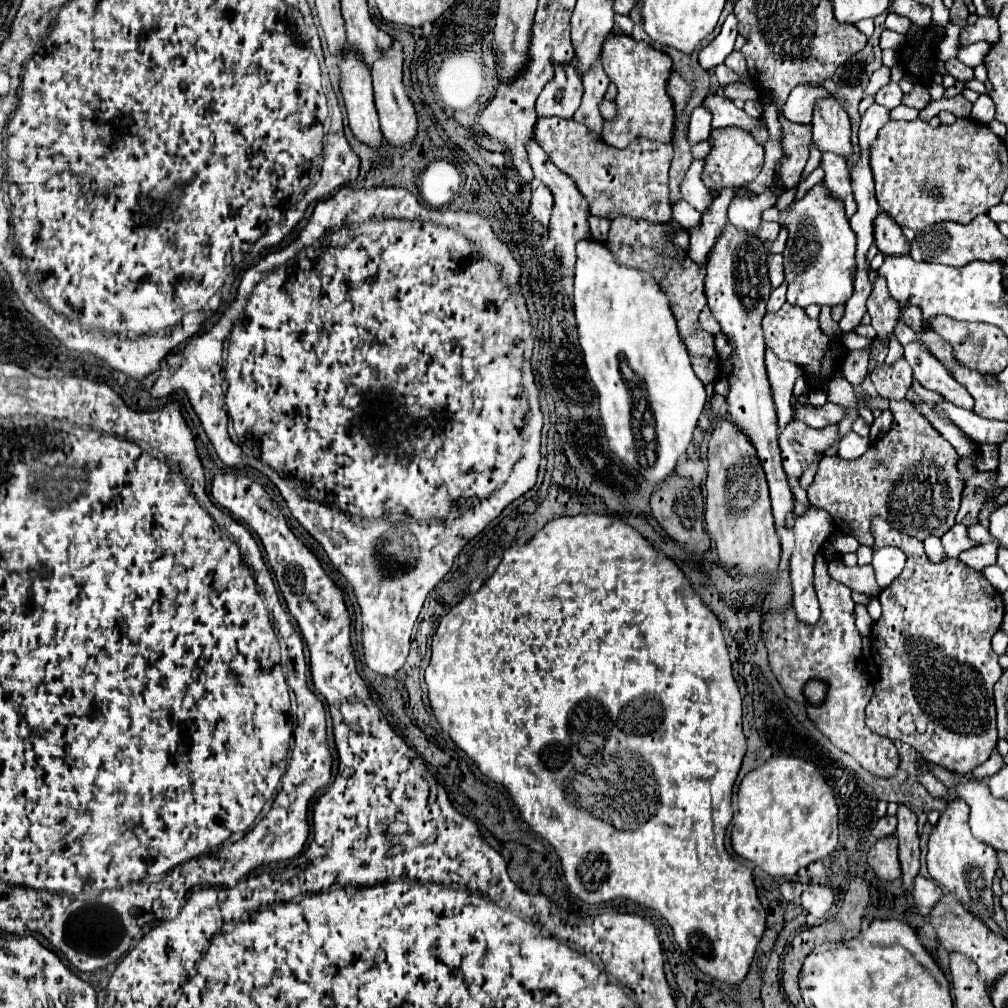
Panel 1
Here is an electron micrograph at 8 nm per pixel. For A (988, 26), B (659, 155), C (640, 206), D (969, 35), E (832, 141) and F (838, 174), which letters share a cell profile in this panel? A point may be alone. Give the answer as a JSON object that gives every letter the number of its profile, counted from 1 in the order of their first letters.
{"A":1,"B":2,"C":2,"D":1,"E":3,"F":4}

